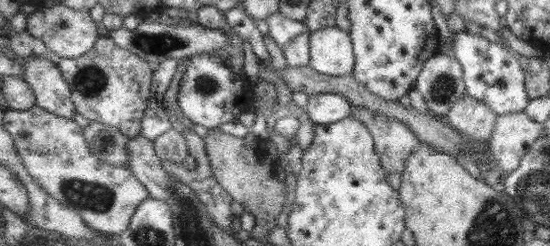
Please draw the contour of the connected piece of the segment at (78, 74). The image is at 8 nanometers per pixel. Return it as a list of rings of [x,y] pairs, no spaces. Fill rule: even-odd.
[[[102,36],[92,51],[79,58],[58,58],[59,68],[72,88],[76,112],[90,122],[109,124],[131,138],[141,136],[142,121],[149,109],[155,66]]]

